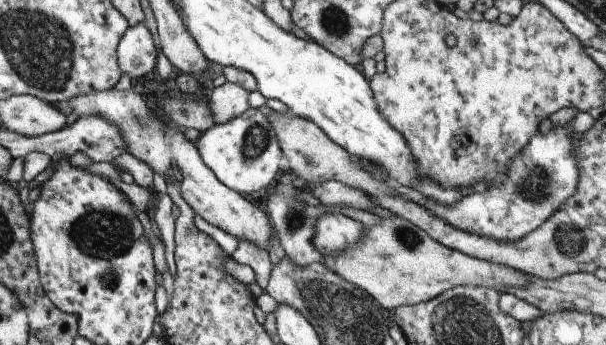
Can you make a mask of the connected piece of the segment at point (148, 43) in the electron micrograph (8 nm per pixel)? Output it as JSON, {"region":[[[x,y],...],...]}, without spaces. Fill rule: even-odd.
{"region":[[[141,23],[128,27],[118,45],[118,62],[122,73],[141,79],[156,65],[157,47],[149,28]]]}

